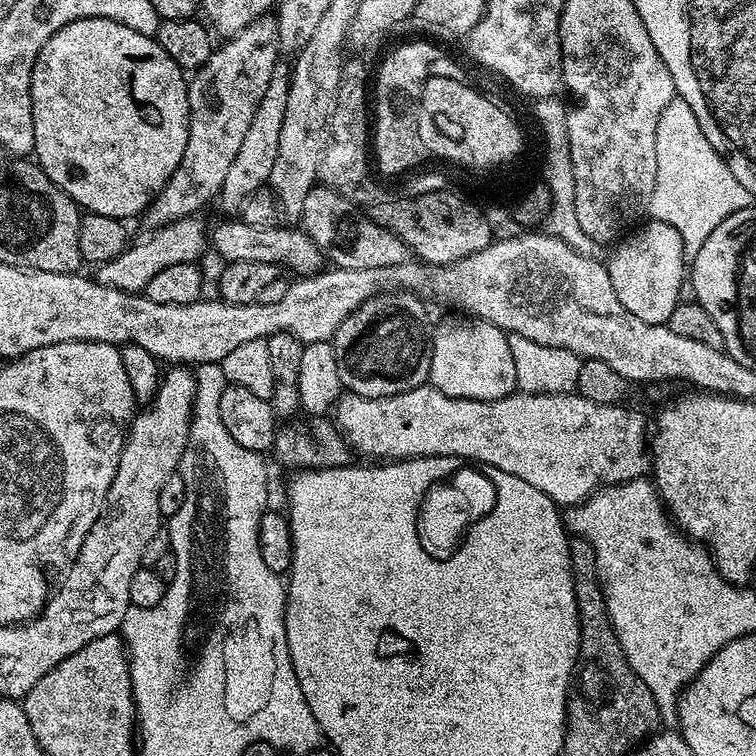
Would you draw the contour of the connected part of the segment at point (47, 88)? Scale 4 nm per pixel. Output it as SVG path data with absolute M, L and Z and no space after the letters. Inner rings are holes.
M82 19L70 22L70 26L62 26L42 46L38 58L34 62L32 71L32 117L34 118L34 160L40 165L40 169L62 191L70 197L85 213L97 212L107 216L139 217L152 203L152 199L166 186L170 174L182 162L182 154L186 150L186 138L188 137L188 80L185 73L162 50L157 40L146 34L138 34L138 30L130 30L130 26L122 26L122 22L114 22L110 19Z

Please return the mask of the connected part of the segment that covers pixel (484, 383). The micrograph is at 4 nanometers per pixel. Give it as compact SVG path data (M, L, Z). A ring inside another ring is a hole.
M452 314L449 320L435 325L432 334L432 357L430 358L431 387L442 390L455 400L497 400L503 396L511 396L517 391L514 374L514 354L510 354L509 333L503 332L485 320L477 320L467 314Z

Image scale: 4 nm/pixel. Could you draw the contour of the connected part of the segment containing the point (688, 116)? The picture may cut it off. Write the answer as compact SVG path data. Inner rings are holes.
M679 98L672 100L670 106L662 110L662 118L658 118L656 149L658 178L656 189L650 198L648 212L651 219L666 222L674 226L674 230L678 230L684 243L685 257L691 258L698 254L698 250L702 250L702 242L706 242L706 238L710 238L710 234L714 234L714 230L718 230L718 226L722 226L722 222L726 222L730 214L746 210L753 204L754 197L750 194L750 190L742 186L742 182L738 182L738 178L734 178L734 174L730 174L730 166L726 166L720 152L714 150L714 146L710 146L706 134L702 134L702 126L698 126L698 118L694 118L694 110L690 110L690 106L686 106L684 100Z

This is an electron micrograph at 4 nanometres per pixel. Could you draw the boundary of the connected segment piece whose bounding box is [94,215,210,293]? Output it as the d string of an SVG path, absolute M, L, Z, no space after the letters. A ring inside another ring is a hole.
M199 215L187 216L181 220L175 220L173 224L165 224L162 228L157 228L145 238L141 244L133 243L118 258L110 262L99 265L95 269L94 279L99 284L105 284L111 288L117 288L123 292L143 293L144 287L154 278L154 274L159 274L166 270L166 266L178 266L178 262L195 264L201 258L200 255L210 248L210 232L200 221Z

